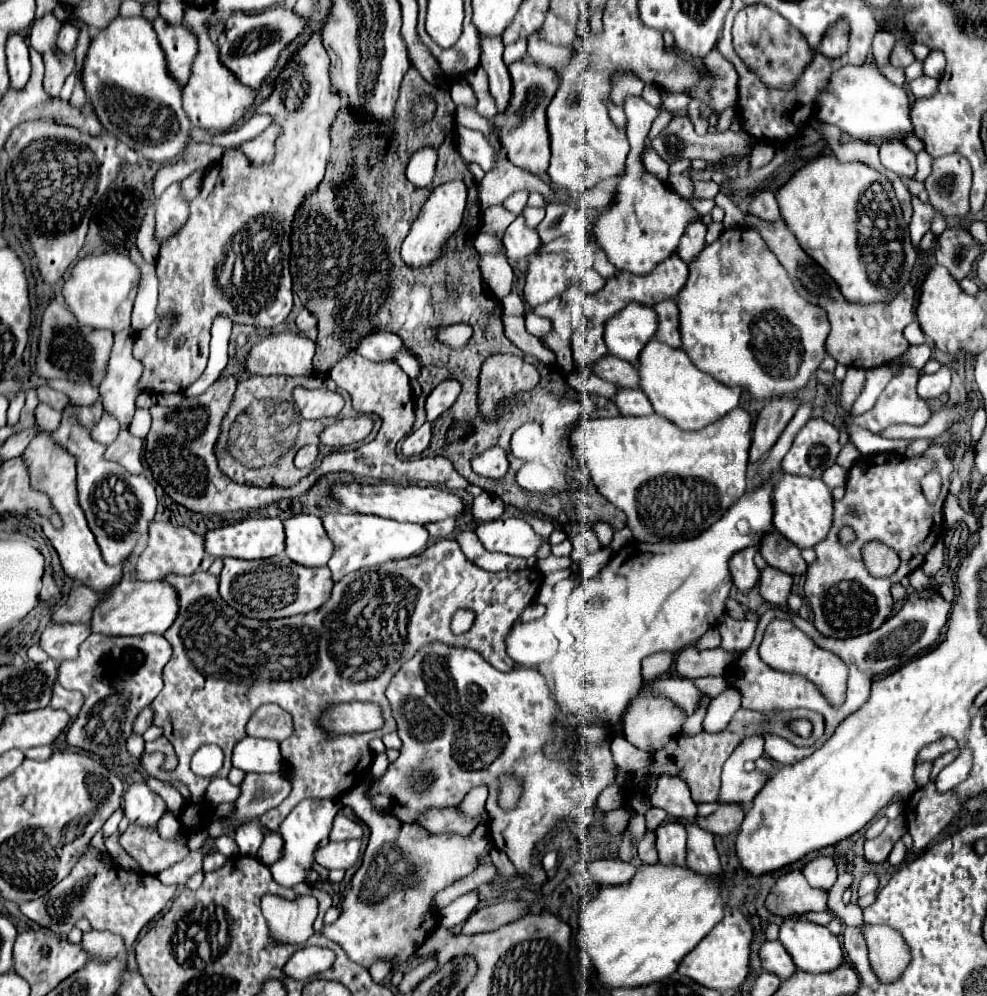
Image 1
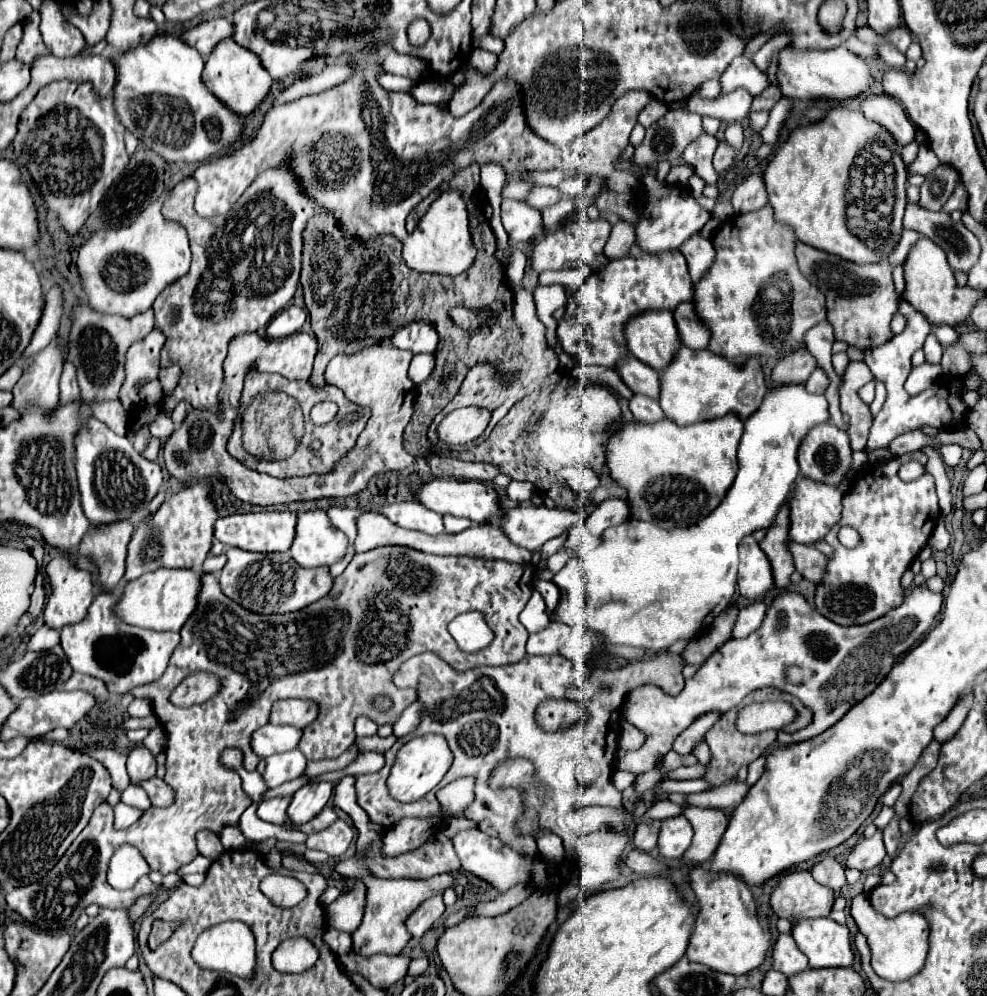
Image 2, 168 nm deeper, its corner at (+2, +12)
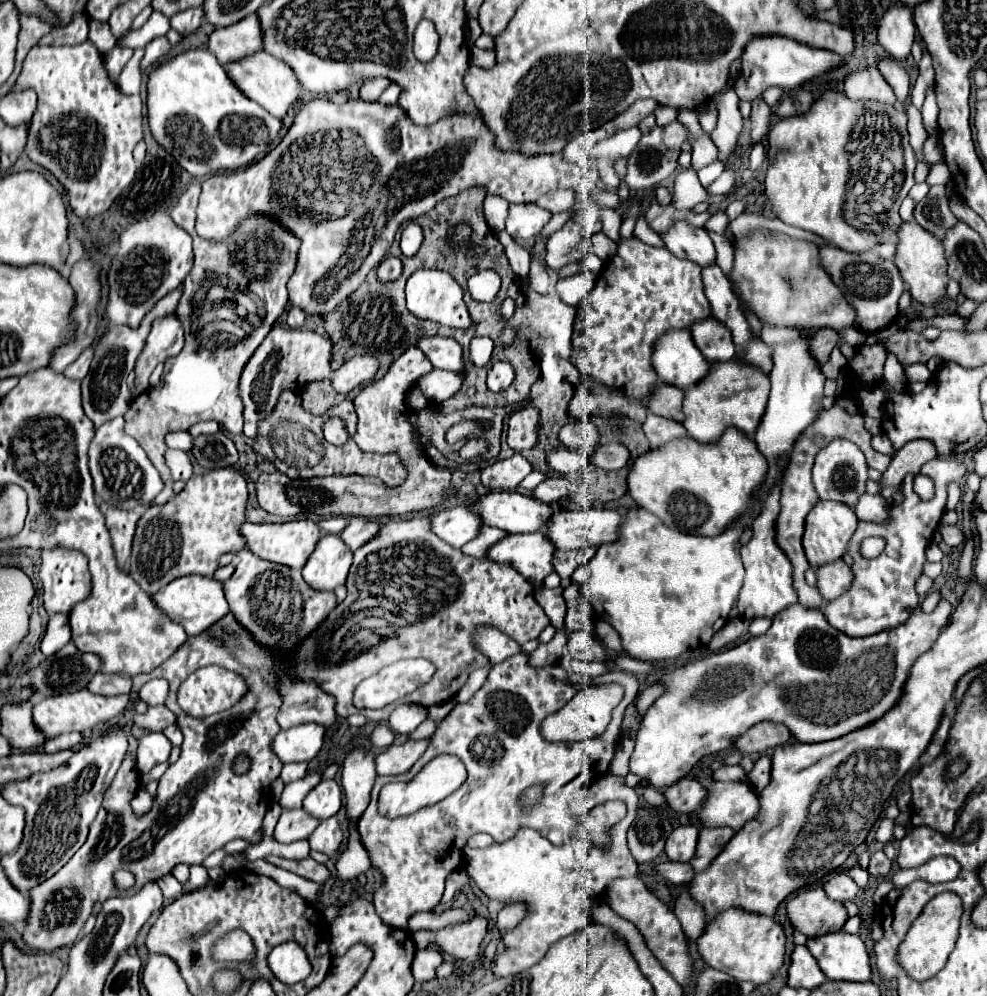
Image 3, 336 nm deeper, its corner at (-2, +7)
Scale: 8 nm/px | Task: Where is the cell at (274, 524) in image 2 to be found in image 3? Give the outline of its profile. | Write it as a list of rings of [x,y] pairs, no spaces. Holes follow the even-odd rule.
[[[293,520],[285,524],[243,524],[241,526],[241,536],[245,538],[247,548],[269,562],[275,564],[285,564],[291,568],[301,568],[305,564],[305,558],[313,552],[313,546],[317,544],[317,538],[321,536],[319,526],[313,520]]]

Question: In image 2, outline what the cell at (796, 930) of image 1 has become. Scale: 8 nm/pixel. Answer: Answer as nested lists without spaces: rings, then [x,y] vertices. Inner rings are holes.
[[[829,917],[805,919],[793,927],[793,939],[809,957],[813,969],[853,967],[855,953],[851,949],[851,935],[845,925]]]

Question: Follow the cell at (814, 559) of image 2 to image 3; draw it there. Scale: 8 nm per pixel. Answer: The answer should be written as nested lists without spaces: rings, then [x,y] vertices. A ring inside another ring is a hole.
[[[843,560],[817,566],[815,574],[817,574],[817,590],[821,598],[827,602],[841,596],[849,588],[849,582],[853,580],[853,574],[849,574],[849,566]]]

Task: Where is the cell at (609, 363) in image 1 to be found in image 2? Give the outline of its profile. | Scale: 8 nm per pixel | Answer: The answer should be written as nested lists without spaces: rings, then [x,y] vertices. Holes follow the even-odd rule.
[[[625,357],[617,369],[617,373],[621,375],[621,379],[625,381],[625,385],[633,391],[633,393],[641,393],[647,397],[653,397],[655,401],[659,401],[661,395],[661,375],[659,371],[651,369],[649,365],[641,363],[639,359]]]

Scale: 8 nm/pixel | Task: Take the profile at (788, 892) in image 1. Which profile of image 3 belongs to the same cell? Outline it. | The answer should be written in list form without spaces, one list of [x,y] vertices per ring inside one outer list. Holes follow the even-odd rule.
[[[813,886],[787,902],[787,918],[795,930],[811,938],[841,930],[847,912],[843,902],[829,900],[821,886]]]

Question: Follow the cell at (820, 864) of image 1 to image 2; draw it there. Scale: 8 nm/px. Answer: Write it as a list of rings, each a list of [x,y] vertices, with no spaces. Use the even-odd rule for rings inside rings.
[[[825,857],[823,861],[819,861],[811,875],[815,877],[817,883],[833,889],[833,891],[841,891],[845,885],[847,885],[847,877],[845,877],[845,871],[843,867],[837,863],[837,859],[833,857]]]

